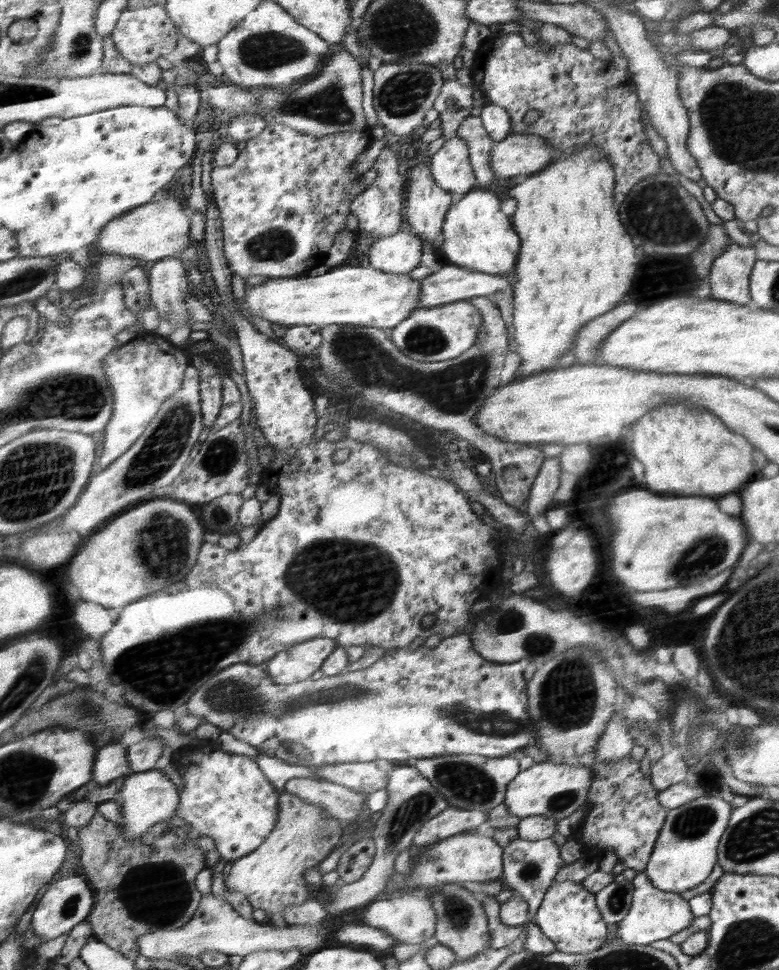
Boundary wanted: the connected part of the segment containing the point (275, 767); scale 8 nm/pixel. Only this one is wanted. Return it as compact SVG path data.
M262 752L254 759L271 783L275 785L275 788L278 789L280 795L285 792L286 782L292 778L302 777L320 780L315 776L312 767L295 765Z

